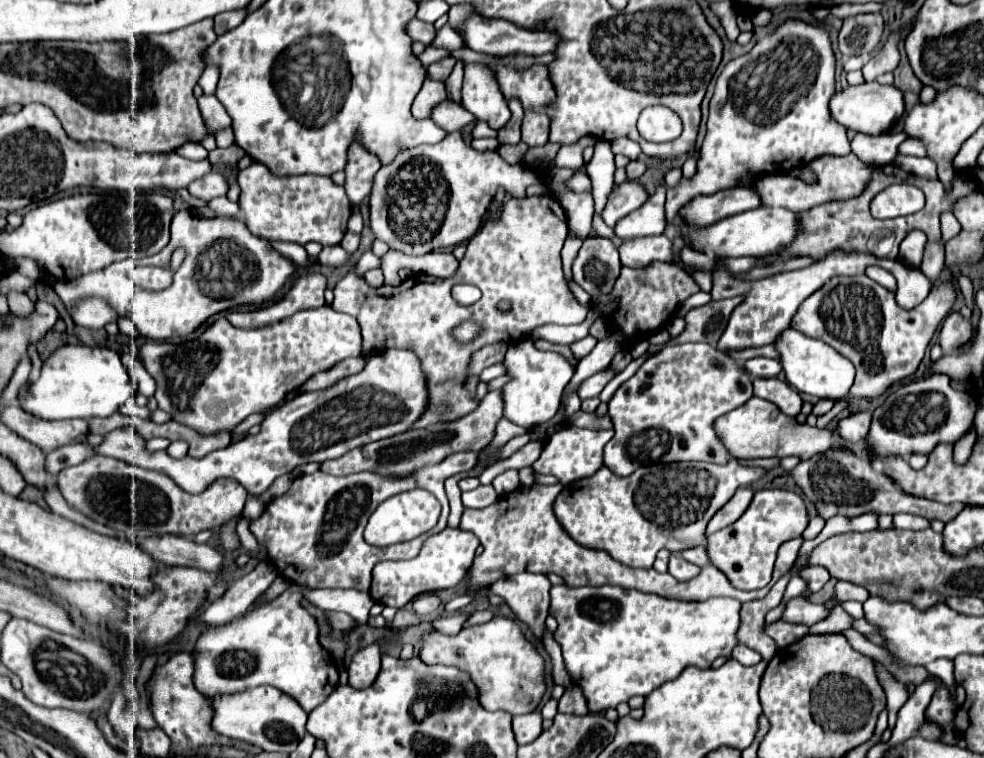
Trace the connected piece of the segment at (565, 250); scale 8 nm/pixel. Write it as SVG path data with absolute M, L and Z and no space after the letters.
M568 233L567 241L561 250L562 268L565 271L565 279L567 283L571 281L571 265L577 256L577 253L582 245L583 240Z

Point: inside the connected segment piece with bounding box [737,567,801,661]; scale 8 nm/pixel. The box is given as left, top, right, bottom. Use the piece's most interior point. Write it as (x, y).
(752, 633)

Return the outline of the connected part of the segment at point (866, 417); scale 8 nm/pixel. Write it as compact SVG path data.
M869 411L855 413L855 415L839 419L837 433L841 433L841 437L845 437L845 441L861 441L861 437L865 437L865 433L869 431L869 423L871 423Z

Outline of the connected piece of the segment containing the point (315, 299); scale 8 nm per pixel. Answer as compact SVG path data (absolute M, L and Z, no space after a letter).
M309 273L309 275L297 277L293 283L293 289L279 303L251 311L251 313L231 311L227 319L235 327L243 327L243 329L257 329L257 327L273 325L303 309L317 309L325 305L323 291L325 291L325 277L321 273Z

